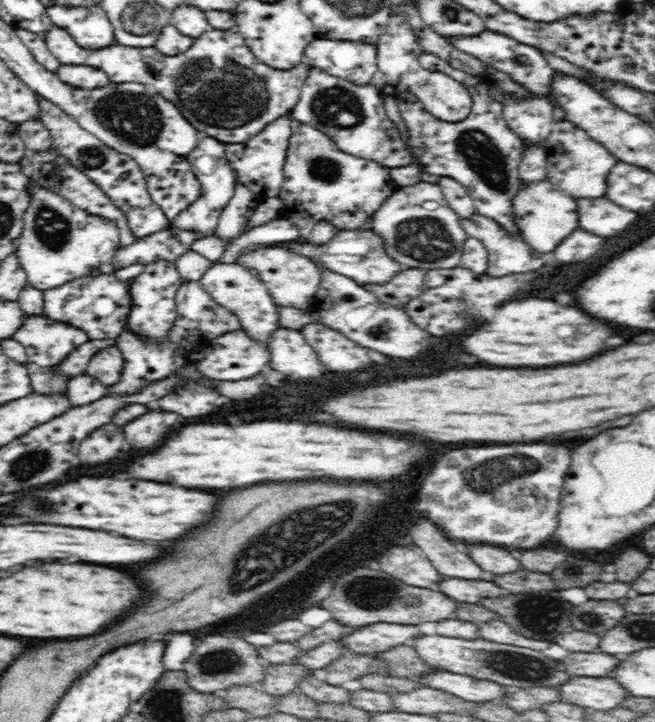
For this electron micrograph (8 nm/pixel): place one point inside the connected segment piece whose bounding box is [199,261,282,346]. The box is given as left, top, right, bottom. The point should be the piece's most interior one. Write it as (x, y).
(232, 286)

